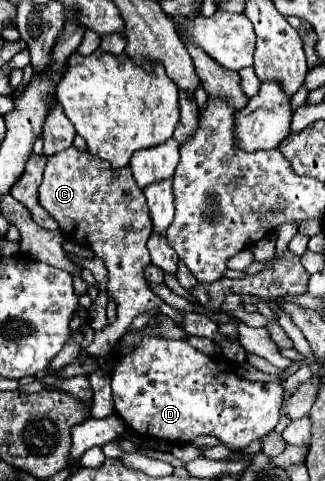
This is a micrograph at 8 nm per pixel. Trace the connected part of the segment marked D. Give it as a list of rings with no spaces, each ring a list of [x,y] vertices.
[[[144,337],[142,345],[138,345],[130,355],[116,359],[116,367],[110,377],[116,413],[142,437],[160,437],[176,445],[185,445],[198,435],[214,435],[228,449],[242,451],[250,445],[250,441],[268,435],[280,419],[280,403],[284,393],[280,383],[244,381],[228,367],[228,361],[208,357],[186,341]]]

